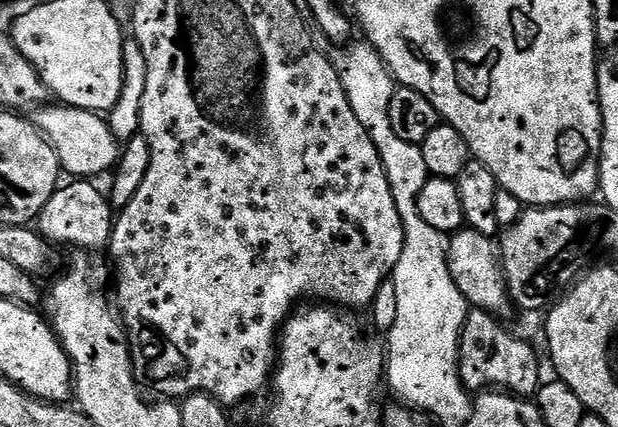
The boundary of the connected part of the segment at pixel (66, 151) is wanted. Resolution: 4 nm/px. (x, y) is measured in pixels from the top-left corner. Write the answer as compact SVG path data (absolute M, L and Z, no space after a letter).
M55 106L59 108L44 107L36 111L33 116L33 123L40 132L46 136L47 140L53 146L53 150L59 159L60 169L64 173L68 172L71 178L99 178L102 172L110 173L119 162L119 153L121 151L120 141L115 139L111 133L110 123L98 112L86 112L80 108L69 108L66 106Z

